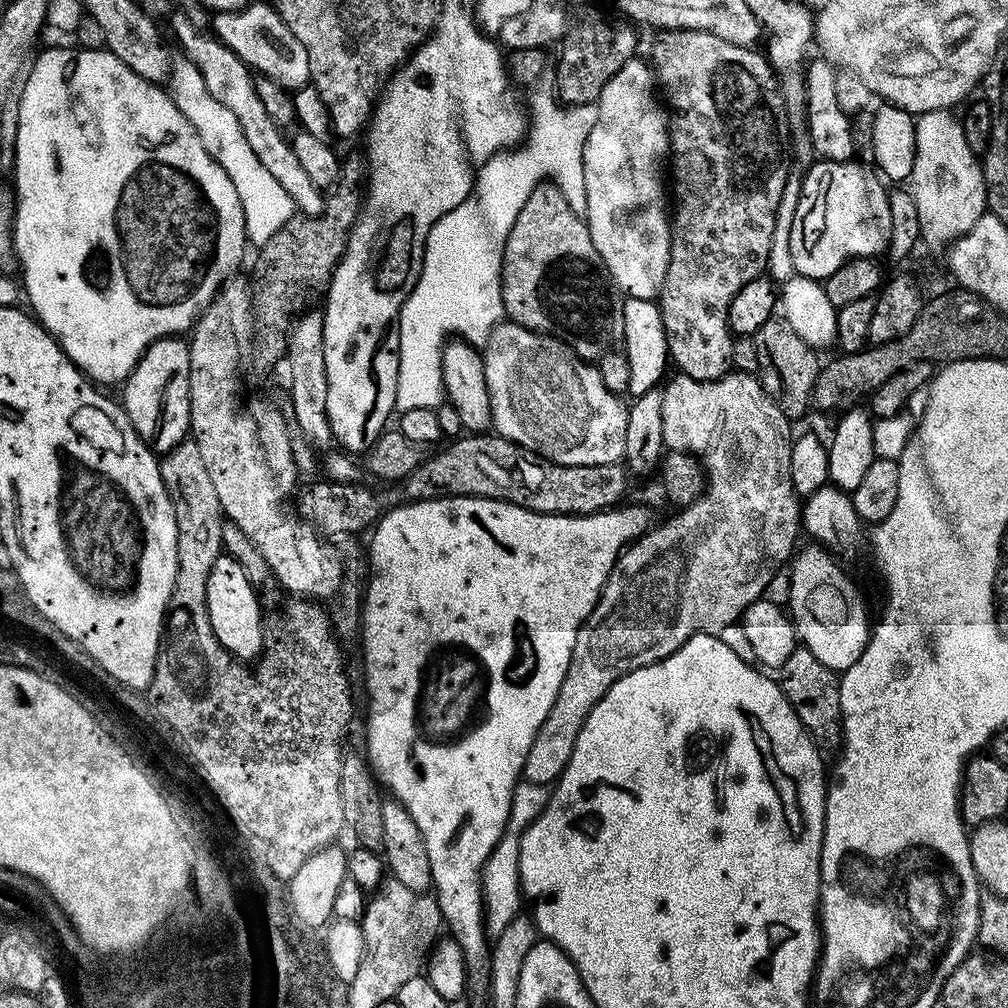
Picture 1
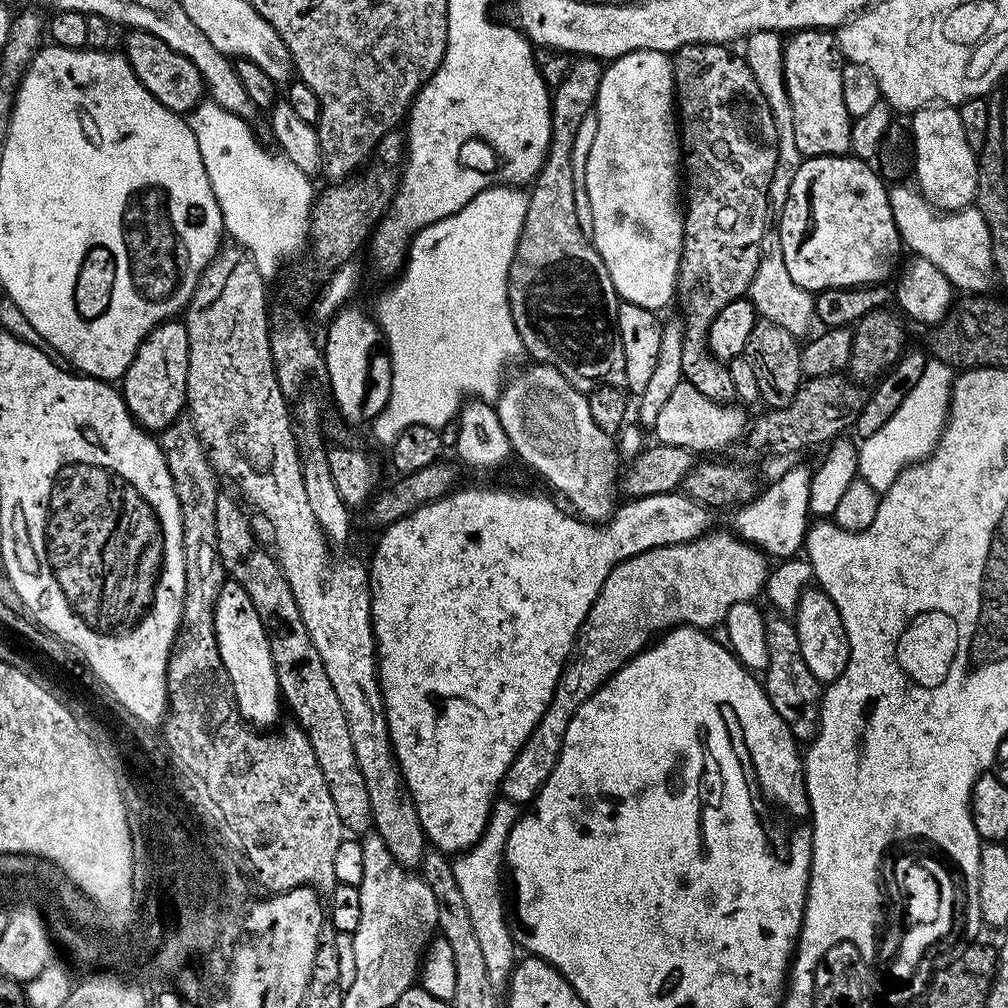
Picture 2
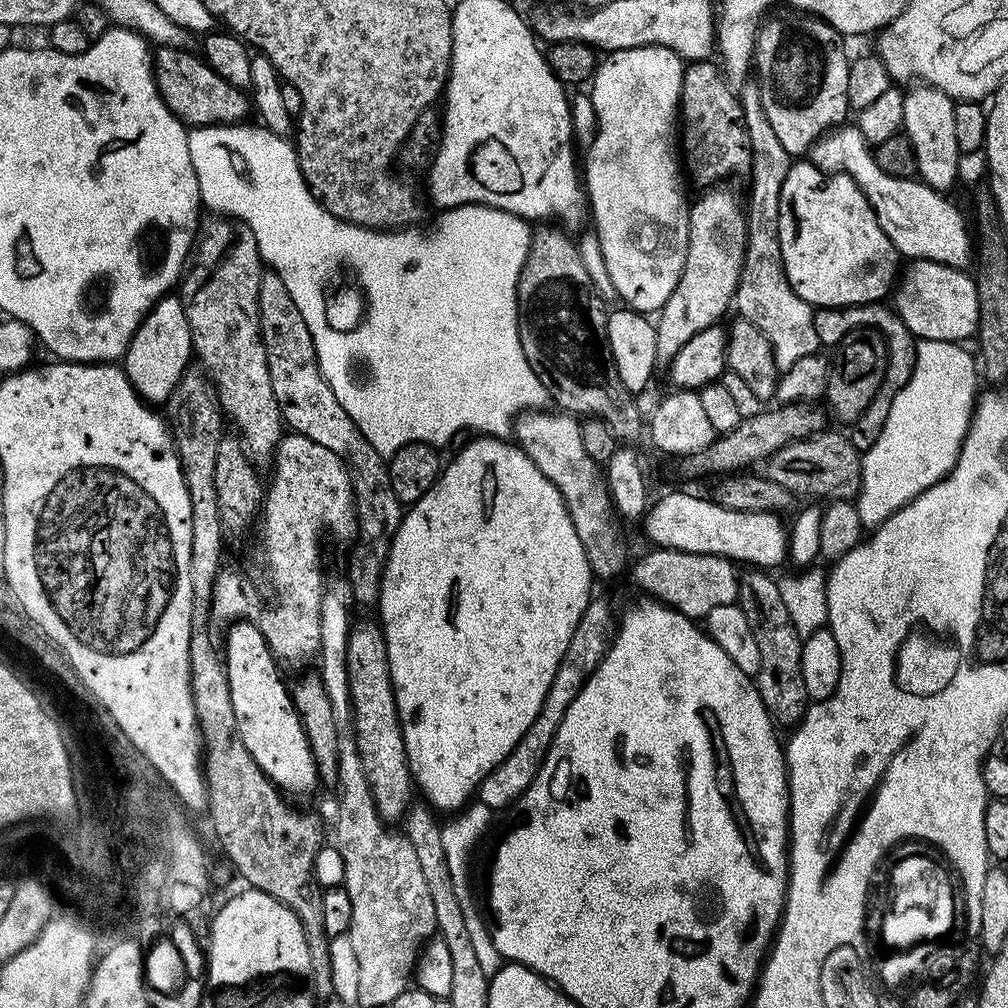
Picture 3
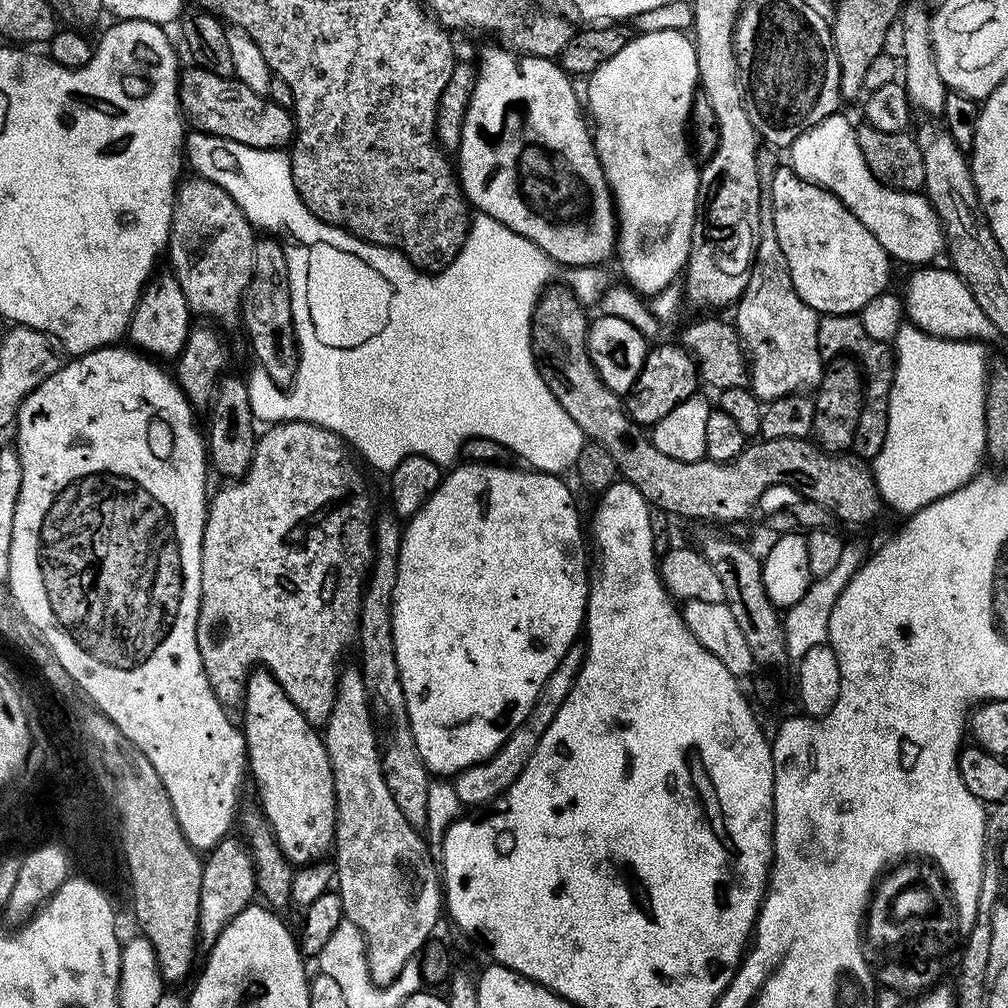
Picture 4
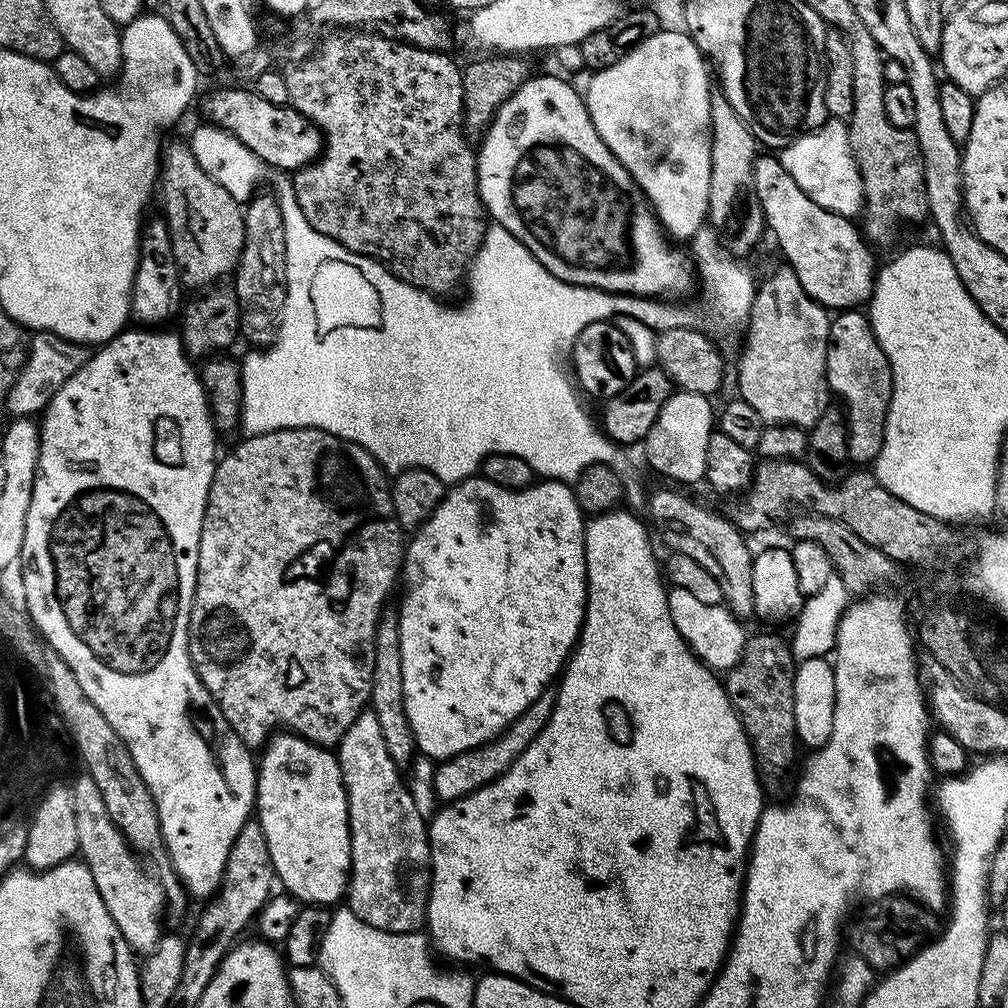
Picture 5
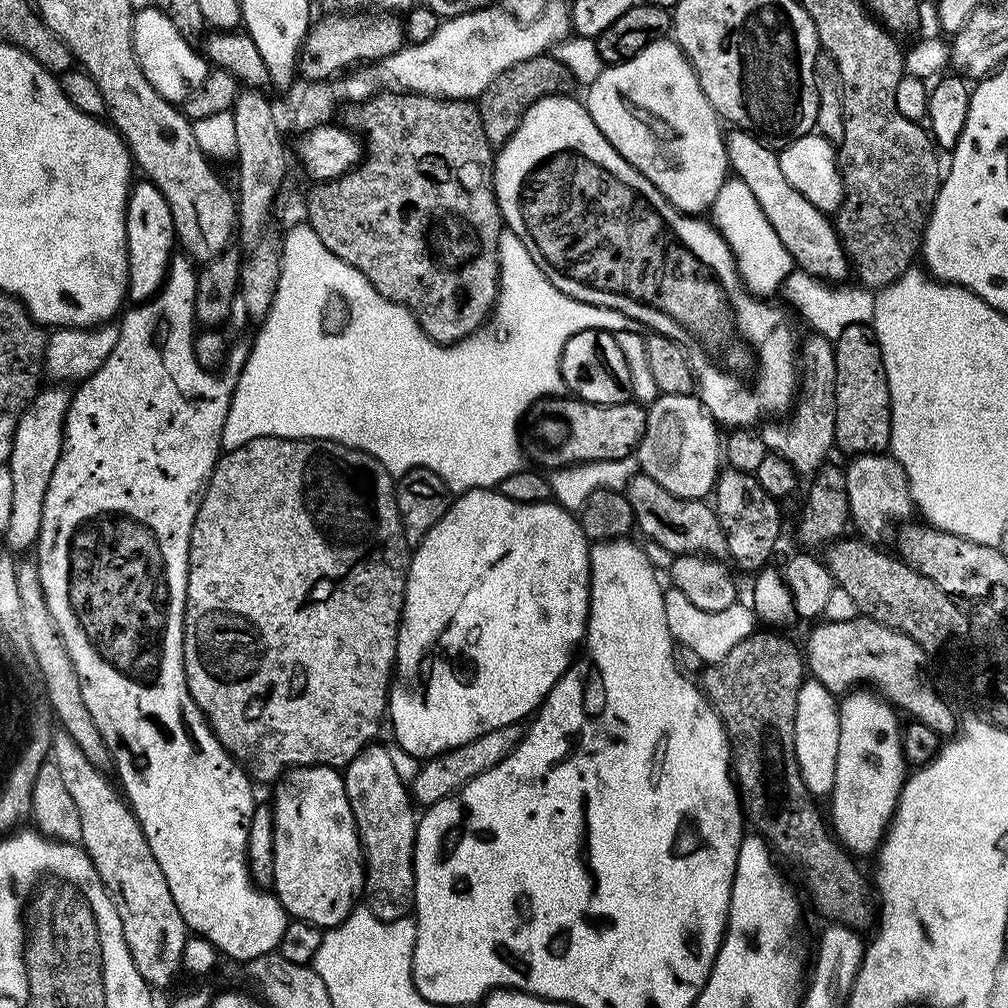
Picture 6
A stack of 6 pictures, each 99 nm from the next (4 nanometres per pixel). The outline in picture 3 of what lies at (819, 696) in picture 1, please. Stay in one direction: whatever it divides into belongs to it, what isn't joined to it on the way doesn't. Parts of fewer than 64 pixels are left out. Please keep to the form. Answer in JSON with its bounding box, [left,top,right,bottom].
[738,571,810,726]

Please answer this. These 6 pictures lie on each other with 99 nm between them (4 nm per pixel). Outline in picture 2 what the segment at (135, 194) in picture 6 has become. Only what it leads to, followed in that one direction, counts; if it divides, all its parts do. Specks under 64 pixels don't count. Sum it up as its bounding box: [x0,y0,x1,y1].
[122,319,188,434]

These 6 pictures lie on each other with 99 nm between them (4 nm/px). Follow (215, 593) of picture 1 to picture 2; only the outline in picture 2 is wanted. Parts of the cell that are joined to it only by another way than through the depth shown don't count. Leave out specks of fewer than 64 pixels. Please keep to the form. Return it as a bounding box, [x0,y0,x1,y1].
[214,578,282,726]

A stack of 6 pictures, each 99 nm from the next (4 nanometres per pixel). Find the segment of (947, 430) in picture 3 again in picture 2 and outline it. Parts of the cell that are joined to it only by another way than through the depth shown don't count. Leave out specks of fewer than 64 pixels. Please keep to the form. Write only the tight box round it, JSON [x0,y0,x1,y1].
[858,358,953,494]

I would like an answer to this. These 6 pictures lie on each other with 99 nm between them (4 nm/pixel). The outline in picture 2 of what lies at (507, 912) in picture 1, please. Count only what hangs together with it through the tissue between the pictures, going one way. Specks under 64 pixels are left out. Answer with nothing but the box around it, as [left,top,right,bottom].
[452,798,518,994]

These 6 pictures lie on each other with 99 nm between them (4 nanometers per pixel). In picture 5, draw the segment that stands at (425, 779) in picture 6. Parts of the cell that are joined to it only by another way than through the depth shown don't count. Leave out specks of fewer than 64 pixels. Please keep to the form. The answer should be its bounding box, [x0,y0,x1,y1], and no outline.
[432,686,556,802]

